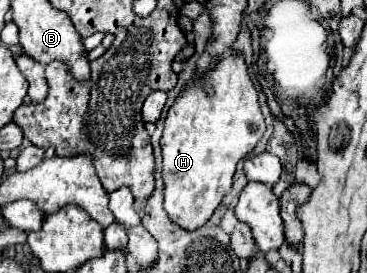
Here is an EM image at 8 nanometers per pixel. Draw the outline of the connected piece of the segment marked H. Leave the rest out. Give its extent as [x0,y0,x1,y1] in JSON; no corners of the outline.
[161,55,265,231]

